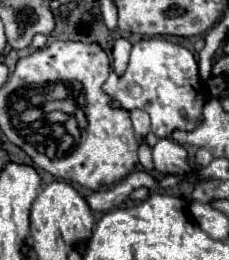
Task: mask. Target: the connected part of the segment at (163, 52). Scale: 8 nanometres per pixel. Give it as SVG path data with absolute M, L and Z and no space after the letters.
M147 39L133 45L125 75L117 77L111 73L103 91L115 95L127 111L135 107L145 109L153 121L153 133L157 137L169 137L173 129L191 129L199 123L207 85L197 77L197 61L189 49L163 39Z

